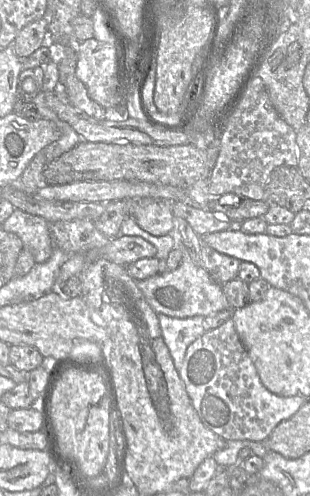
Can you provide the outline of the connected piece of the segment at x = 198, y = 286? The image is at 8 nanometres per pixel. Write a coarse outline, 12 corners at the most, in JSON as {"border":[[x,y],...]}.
{"border":[[182,261],[137,281],[157,314],[207,317],[230,309],[222,285],[194,263]]}

